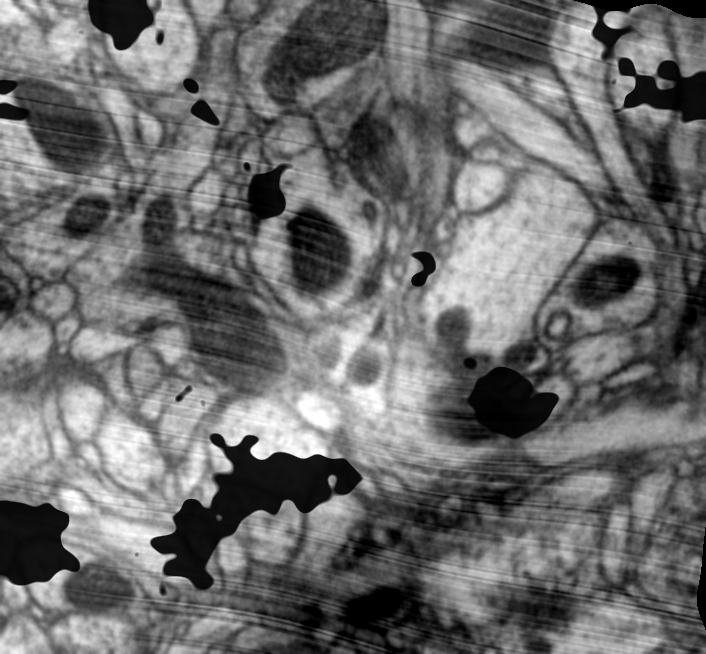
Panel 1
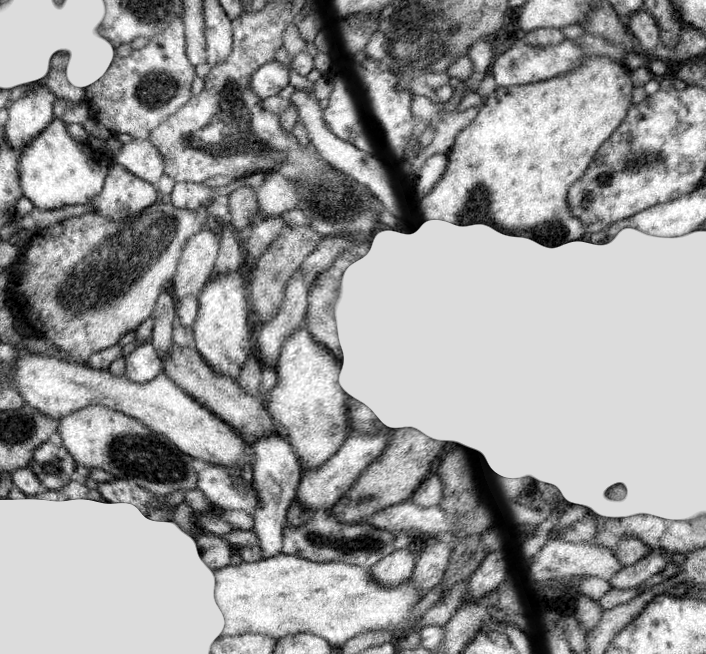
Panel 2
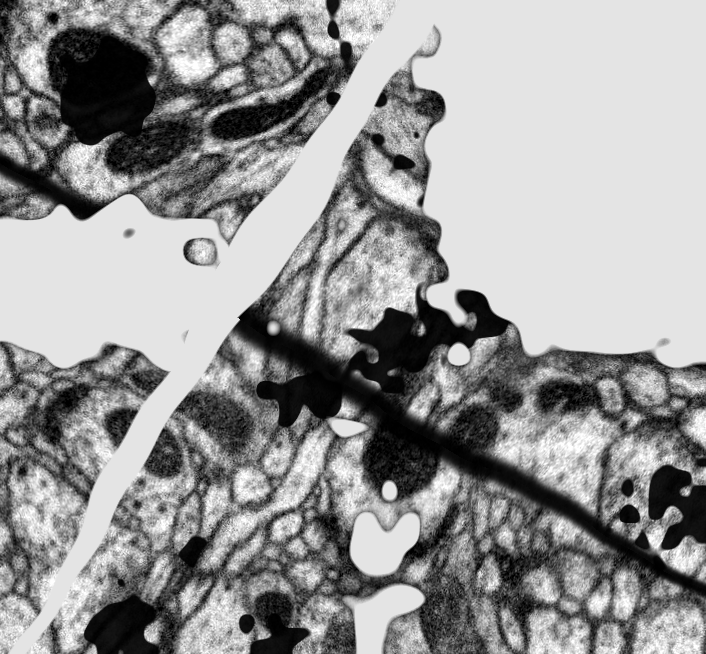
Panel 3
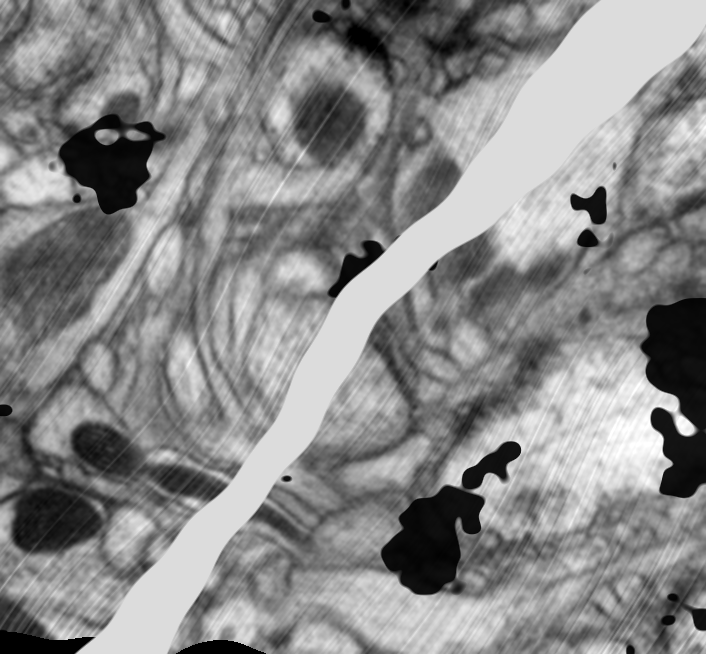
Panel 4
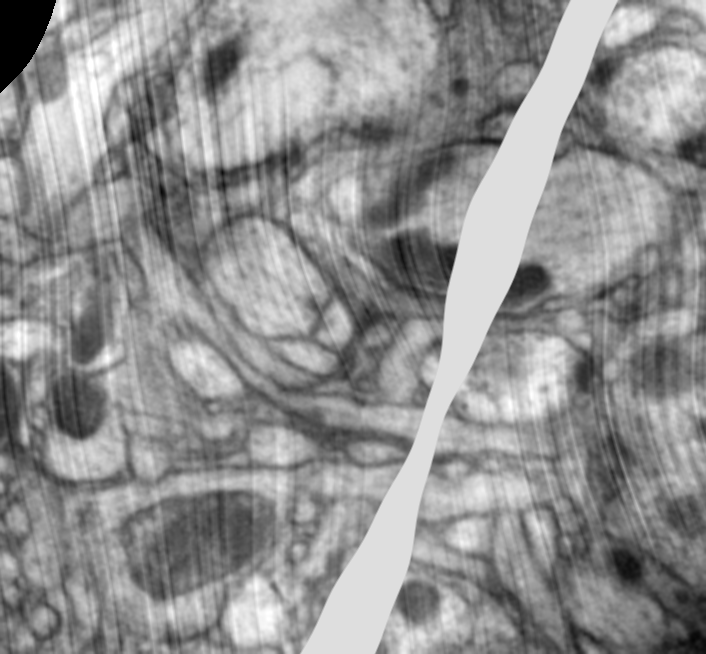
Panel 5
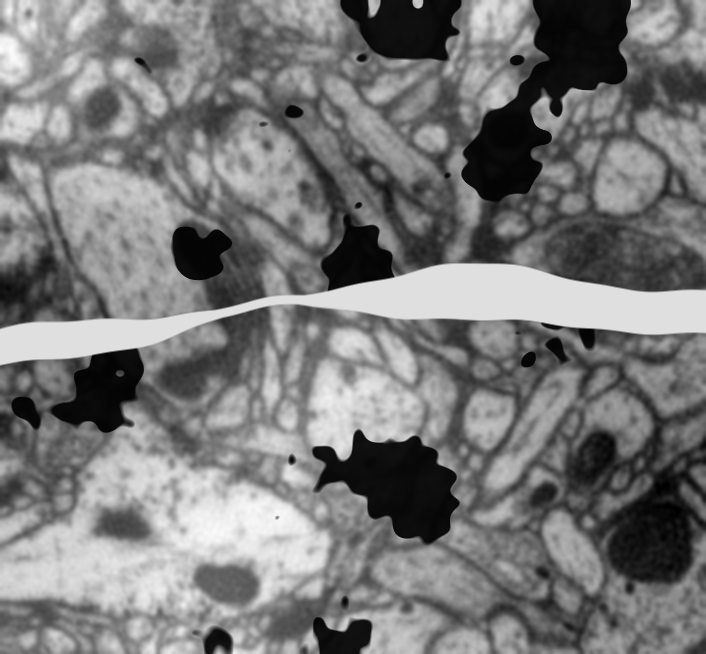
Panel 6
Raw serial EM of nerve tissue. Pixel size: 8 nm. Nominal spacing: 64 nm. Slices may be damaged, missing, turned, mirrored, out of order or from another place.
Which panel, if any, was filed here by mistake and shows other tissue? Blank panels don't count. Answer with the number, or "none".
none

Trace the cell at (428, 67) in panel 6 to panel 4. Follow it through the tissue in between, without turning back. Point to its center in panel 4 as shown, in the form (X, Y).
(227, 26)

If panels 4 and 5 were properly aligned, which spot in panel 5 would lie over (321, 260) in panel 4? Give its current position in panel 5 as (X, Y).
(354, 310)

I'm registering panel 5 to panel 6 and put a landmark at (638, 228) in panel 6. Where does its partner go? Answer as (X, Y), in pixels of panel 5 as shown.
(218, 575)

